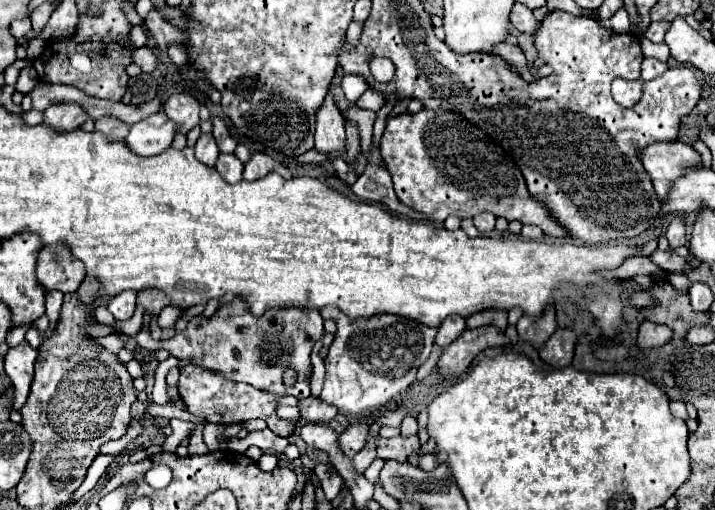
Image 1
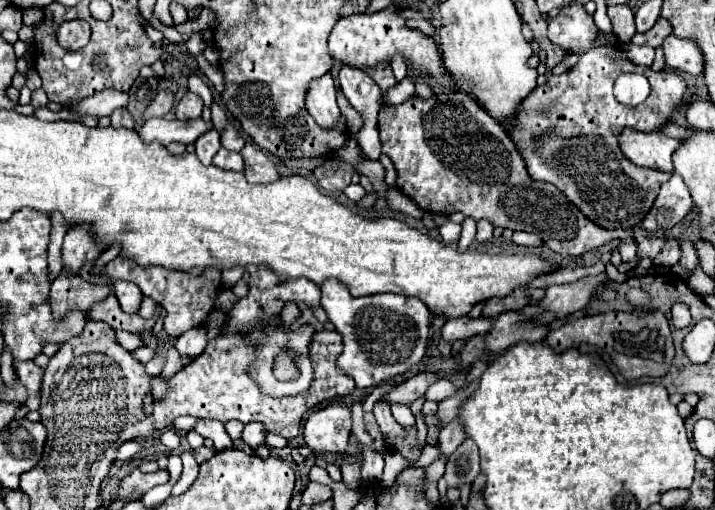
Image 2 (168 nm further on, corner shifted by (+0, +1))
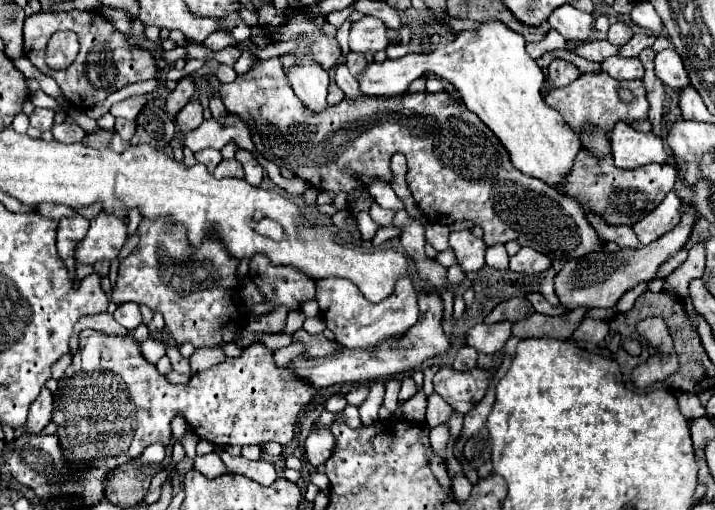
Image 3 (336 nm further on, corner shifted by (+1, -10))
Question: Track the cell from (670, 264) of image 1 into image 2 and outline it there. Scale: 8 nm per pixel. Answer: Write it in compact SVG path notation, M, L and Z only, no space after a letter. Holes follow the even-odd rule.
M634 228L634 240L638 244L638 256L650 258L650 260L654 260L662 252L664 242L666 242L662 238L656 238L656 236L646 236L640 228Z

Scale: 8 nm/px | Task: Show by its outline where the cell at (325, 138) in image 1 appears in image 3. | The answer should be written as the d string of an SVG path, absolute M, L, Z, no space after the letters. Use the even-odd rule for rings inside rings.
M293 53L281 55L283 67L287 67L287 77L291 87L299 99L303 99L305 107L319 113L327 109L327 87L329 75L327 71L309 55L295 59Z

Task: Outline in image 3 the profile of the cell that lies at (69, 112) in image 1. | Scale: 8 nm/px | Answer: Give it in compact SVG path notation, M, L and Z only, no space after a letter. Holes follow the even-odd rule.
M133 95L121 103L115 103L109 113L113 117L125 117L125 119L137 119L139 111L143 111L143 107L151 101L153 97L151 95Z

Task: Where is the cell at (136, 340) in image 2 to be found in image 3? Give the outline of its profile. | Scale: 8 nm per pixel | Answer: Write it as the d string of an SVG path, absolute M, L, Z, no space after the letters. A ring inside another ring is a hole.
M149 337L147 341L141 343L141 353L145 355L145 359L147 359L149 363L157 363L157 361L165 355L165 343L159 341L159 339Z

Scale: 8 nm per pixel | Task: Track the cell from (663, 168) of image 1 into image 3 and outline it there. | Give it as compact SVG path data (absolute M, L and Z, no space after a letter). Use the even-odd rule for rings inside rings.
M615 123L609 133L613 161L621 169L635 169L647 163L667 163L663 139L653 133L641 133L627 123Z

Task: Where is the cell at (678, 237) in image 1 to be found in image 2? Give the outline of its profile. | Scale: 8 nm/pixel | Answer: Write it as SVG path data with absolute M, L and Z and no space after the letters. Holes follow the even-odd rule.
M686 240L686 242L680 242L680 250L682 250L682 258L680 258L680 266L688 268L688 270L694 270L696 264L698 264L698 252L696 252L696 246L694 242Z

